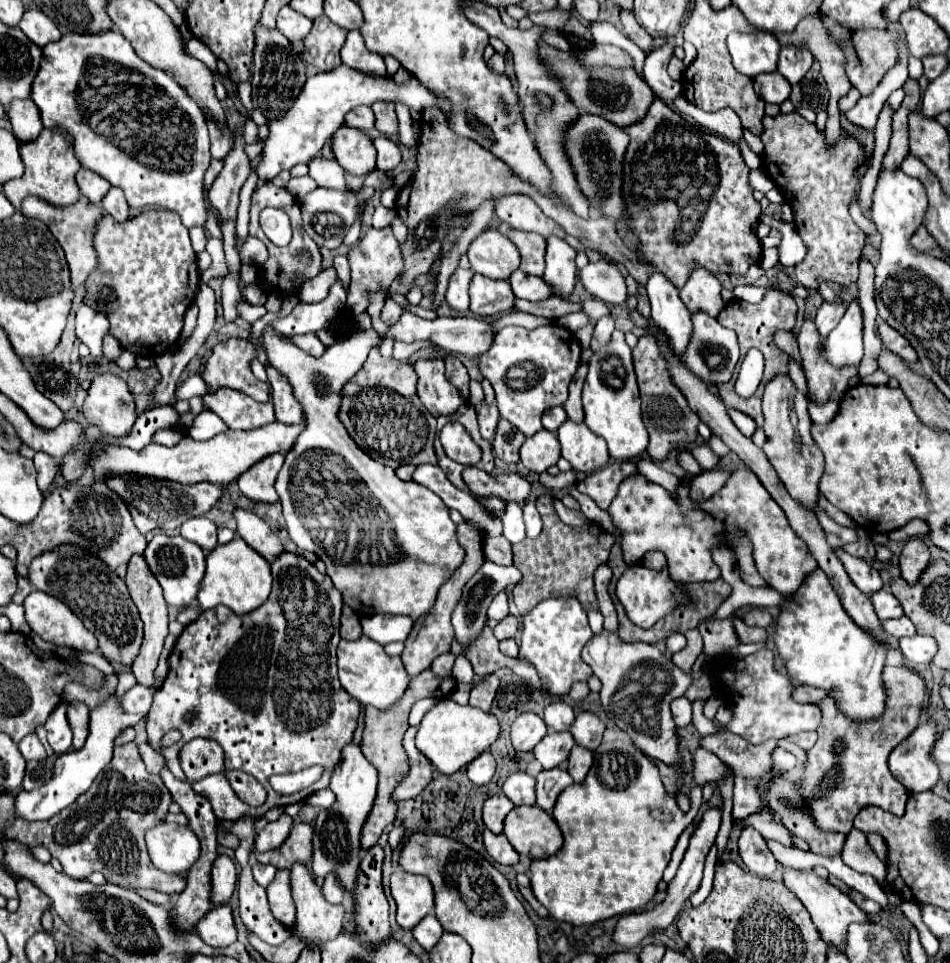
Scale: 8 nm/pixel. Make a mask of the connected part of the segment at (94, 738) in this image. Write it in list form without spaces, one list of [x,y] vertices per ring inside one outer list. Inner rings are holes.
[[[134,685],[124,693],[124,697],[118,701],[116,695],[110,695],[106,701],[102,701],[96,709],[90,711],[90,735],[80,751],[68,751],[60,755],[54,763],[54,775],[46,783],[46,787],[34,789],[34,791],[20,791],[16,797],[16,815],[24,817],[28,821],[40,821],[50,819],[58,811],[72,805],[82,793],[86,793],[92,785],[92,781],[98,777],[98,773],[112,761],[114,751],[114,739],[126,729],[136,725],[140,719],[146,717],[150,705],[152,705],[154,689],[146,689],[142,685]]]

